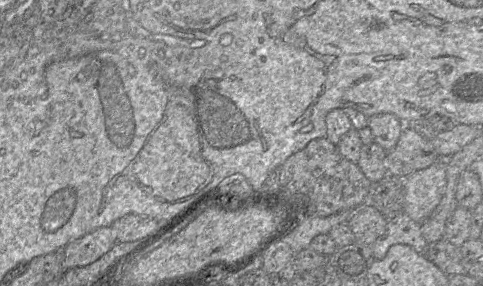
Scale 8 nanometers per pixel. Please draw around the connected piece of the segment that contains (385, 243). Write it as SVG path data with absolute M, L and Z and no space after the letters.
M405 212L388 221L386 234L372 245L375 260L383 259L395 244L410 245L417 253L424 253L428 242L422 234L422 225L412 220Z

